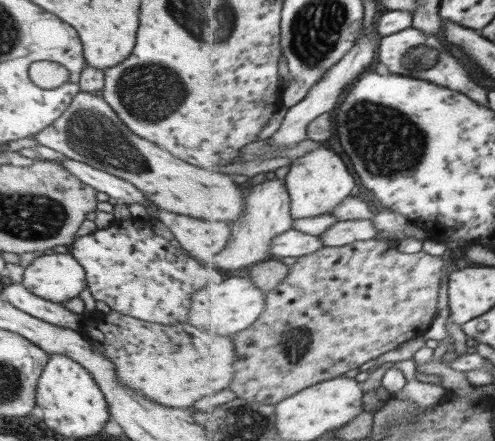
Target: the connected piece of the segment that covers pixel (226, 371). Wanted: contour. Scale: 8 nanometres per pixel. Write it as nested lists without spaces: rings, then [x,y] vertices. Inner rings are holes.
[[[114,310],[106,314],[97,311],[93,314],[80,314],[82,329],[77,332],[85,339],[85,342],[110,360],[111,365],[114,366],[115,377],[121,385],[134,389],[140,395],[146,395],[150,401],[156,401],[164,407],[188,407],[188,405],[196,405],[194,401],[198,401],[200,397],[208,393],[214,393],[216,397],[218,391],[232,385],[232,379],[236,373],[234,361],[238,359],[232,339],[230,339],[231,336],[222,337],[220,334],[216,335],[216,332],[214,335],[208,335],[208,333],[194,329],[188,321],[163,326],[131,318]]]

